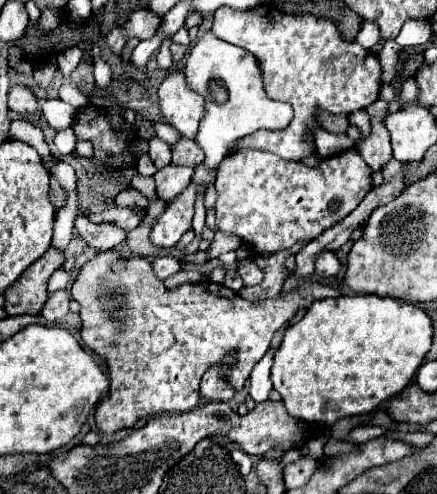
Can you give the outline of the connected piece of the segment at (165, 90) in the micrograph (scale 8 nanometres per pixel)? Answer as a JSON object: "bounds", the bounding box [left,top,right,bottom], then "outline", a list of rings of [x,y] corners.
{"bounds":[158,71,206,139],"outline":[[[174,71],[162,81],[158,99],[166,123],[176,127],[182,137],[194,139],[204,117],[206,99],[188,87],[182,71]]]}

